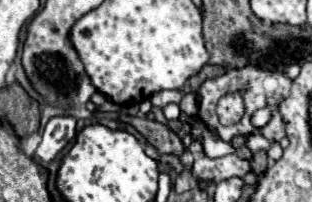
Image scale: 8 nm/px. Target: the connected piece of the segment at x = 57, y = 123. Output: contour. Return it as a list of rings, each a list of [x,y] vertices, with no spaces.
[[[57,116],[57,118],[51,118],[41,134],[41,142],[35,150],[35,160],[45,164],[45,162],[51,162],[73,138],[75,138],[75,118],[71,116]]]

